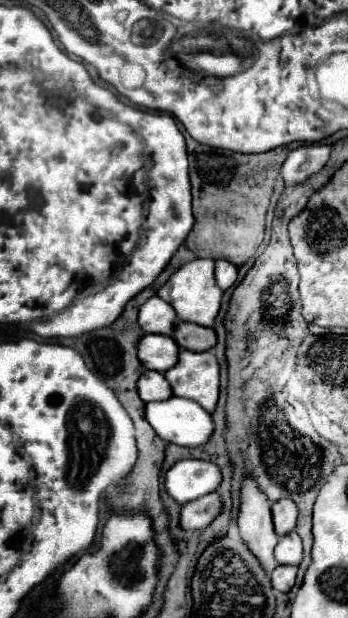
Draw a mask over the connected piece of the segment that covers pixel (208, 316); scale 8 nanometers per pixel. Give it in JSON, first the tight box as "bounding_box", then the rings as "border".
{"bounding_box":[158,260,222,326],"border":[[[192,260],[184,264],[160,288],[158,296],[174,306],[180,320],[202,324],[202,326],[214,326],[214,320],[220,312],[220,302],[222,302],[222,290],[214,280],[214,260]]]}

